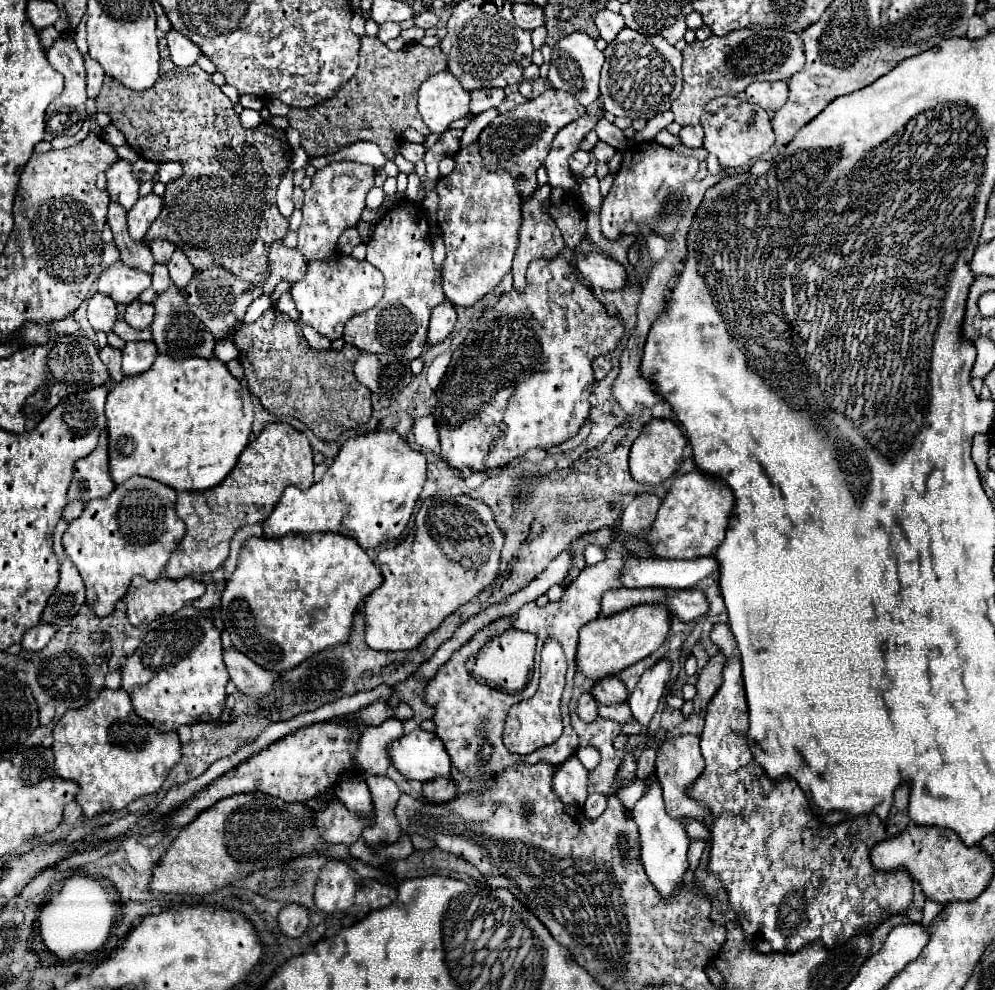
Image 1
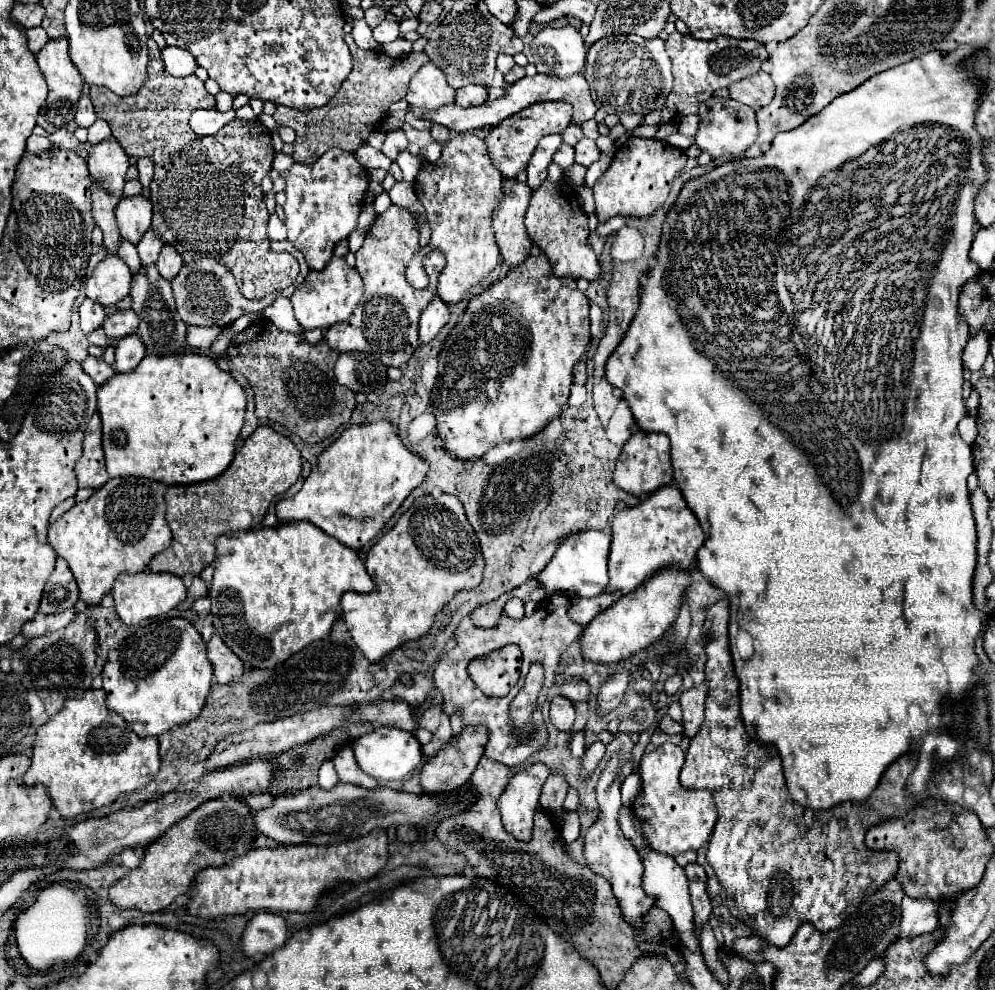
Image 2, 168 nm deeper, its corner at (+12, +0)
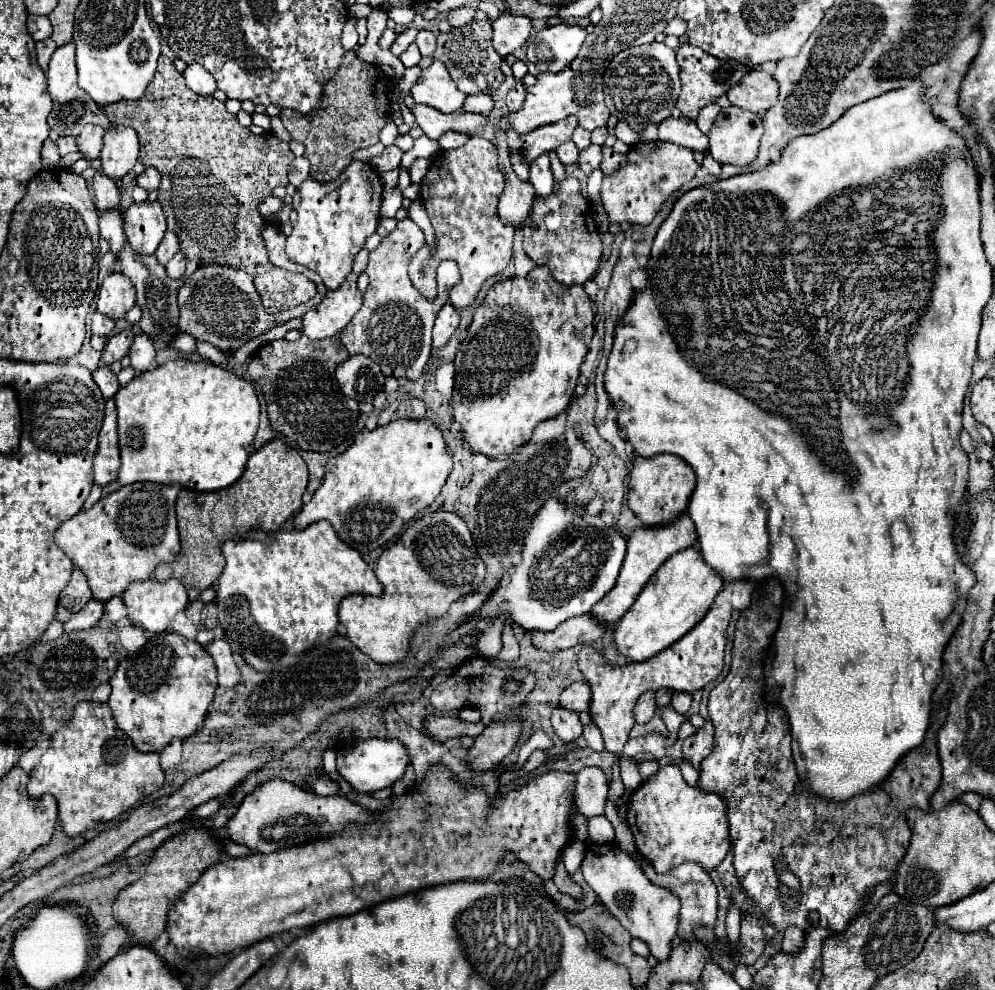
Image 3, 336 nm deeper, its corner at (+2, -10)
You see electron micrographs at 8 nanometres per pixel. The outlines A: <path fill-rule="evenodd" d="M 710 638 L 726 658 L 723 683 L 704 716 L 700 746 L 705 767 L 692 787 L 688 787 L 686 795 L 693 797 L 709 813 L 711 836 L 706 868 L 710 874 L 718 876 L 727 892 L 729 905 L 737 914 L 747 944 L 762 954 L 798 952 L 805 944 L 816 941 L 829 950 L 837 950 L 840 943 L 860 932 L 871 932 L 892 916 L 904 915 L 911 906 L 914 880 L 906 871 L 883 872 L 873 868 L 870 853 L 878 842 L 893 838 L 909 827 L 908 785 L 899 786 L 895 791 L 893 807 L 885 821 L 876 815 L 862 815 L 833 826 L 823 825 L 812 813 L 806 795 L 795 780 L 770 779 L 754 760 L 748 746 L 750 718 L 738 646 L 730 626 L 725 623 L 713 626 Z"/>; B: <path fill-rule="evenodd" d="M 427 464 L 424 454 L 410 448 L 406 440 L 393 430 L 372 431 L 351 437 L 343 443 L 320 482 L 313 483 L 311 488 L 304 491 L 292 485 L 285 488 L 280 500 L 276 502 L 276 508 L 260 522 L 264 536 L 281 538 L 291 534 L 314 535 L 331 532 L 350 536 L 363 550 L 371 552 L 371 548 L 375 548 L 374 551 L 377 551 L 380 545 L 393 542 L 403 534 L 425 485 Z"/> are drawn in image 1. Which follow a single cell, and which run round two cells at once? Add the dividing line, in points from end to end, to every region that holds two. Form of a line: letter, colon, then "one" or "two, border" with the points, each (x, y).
A: one
B: one

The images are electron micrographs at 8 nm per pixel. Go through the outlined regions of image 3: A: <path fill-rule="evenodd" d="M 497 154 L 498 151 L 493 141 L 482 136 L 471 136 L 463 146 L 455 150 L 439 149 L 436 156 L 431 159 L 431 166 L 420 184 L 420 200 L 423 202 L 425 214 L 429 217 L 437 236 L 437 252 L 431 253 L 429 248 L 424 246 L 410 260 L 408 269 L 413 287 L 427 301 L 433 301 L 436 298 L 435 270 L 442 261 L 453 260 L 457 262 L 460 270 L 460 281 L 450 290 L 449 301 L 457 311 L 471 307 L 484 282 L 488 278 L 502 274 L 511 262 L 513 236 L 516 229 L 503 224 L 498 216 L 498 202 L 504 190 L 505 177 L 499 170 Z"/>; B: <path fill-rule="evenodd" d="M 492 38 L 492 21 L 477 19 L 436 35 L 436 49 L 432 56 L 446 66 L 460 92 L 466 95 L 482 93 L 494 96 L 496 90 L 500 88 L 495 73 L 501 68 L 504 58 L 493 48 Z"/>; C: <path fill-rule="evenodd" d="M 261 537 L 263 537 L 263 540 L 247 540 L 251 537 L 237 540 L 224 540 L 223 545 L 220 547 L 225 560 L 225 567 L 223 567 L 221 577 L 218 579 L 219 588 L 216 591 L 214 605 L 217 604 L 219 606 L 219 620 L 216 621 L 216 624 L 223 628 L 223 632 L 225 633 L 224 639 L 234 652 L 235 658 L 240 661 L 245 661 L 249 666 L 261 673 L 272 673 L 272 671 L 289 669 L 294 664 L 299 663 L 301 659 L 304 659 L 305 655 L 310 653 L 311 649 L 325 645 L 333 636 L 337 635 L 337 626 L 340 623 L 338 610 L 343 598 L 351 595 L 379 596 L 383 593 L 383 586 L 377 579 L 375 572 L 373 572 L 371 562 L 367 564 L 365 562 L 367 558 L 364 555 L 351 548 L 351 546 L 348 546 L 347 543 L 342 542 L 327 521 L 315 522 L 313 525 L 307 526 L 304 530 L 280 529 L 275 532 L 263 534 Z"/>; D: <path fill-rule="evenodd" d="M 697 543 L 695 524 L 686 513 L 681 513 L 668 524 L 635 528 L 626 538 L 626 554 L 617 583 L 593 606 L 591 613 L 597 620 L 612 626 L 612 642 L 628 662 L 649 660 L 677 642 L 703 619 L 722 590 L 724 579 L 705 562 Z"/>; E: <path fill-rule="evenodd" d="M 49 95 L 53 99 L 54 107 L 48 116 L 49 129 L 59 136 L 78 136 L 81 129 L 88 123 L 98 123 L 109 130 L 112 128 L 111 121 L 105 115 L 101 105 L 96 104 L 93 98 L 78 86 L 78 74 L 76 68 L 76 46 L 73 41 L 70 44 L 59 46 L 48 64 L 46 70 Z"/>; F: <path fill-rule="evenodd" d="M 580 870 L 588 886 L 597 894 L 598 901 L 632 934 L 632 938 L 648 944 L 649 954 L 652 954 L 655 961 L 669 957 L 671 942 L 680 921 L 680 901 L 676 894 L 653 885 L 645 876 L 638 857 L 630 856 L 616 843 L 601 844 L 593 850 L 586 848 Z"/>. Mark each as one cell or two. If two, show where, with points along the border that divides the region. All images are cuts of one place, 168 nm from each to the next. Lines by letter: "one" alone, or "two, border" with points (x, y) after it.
A: one
B: one
C: one
D: two, border (696, 546), (686, 547), (674, 553), (648, 579), (630, 607), (612, 626)
E: one
F: one

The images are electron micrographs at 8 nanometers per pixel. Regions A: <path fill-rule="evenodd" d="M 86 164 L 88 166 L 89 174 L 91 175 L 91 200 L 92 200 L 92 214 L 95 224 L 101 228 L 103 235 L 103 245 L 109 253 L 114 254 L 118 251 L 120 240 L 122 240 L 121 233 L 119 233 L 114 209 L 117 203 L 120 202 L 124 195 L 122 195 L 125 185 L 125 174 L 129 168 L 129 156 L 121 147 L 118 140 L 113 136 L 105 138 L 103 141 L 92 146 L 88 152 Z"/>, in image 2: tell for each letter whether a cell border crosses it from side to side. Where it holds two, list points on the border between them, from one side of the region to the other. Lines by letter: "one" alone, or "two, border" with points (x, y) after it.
A: two, border (92, 179), (96, 179), (109, 192), (121, 195)

